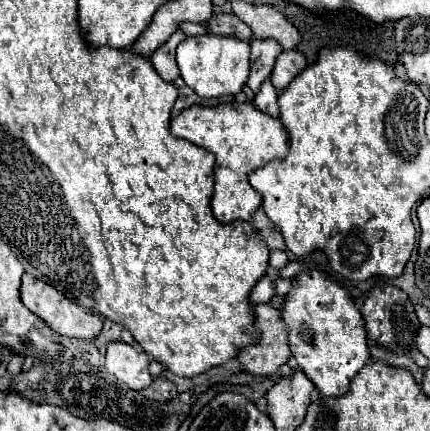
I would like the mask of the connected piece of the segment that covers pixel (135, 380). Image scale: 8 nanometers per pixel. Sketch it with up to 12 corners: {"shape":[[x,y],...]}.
{"shape":[[107,346],[107,370],[131,390],[153,382],[151,358],[133,346]]}

